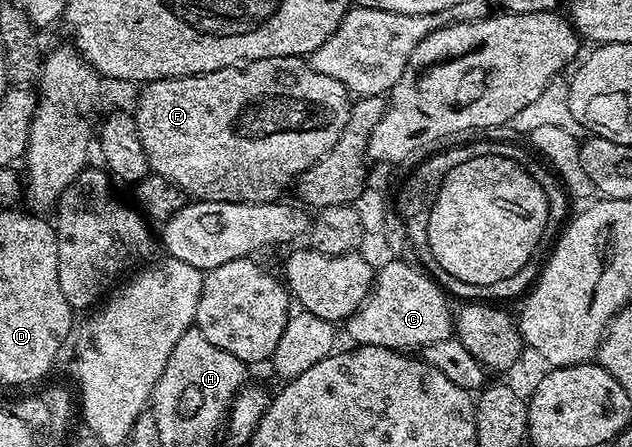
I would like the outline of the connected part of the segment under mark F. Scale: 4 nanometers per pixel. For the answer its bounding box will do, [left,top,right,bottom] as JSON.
[134,55,353,203]

